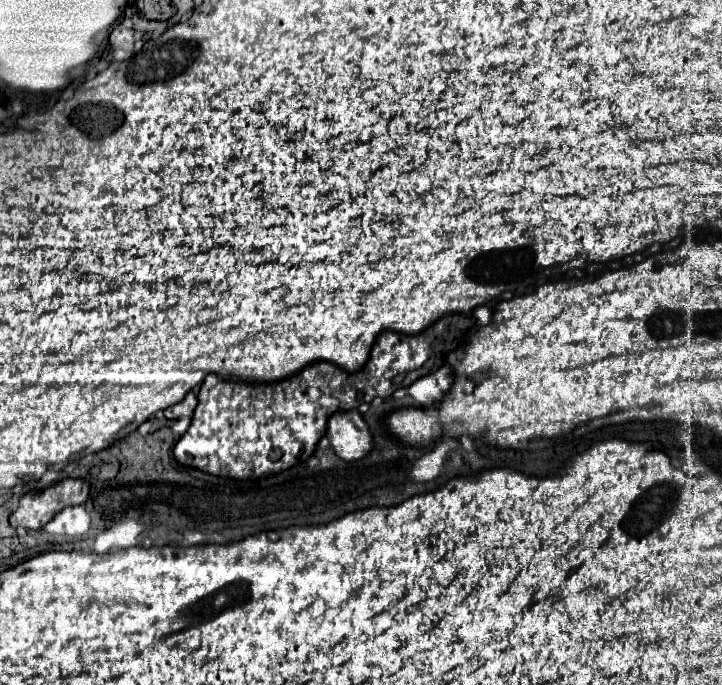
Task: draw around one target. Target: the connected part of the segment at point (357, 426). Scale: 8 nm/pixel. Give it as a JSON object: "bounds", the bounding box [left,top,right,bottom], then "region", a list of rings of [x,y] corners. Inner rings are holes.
{"bounds":[328,410,372,460],"region":[[[358,410],[336,412],[328,422],[328,440],[334,452],[346,460],[360,460],[372,450],[372,432]]]}

